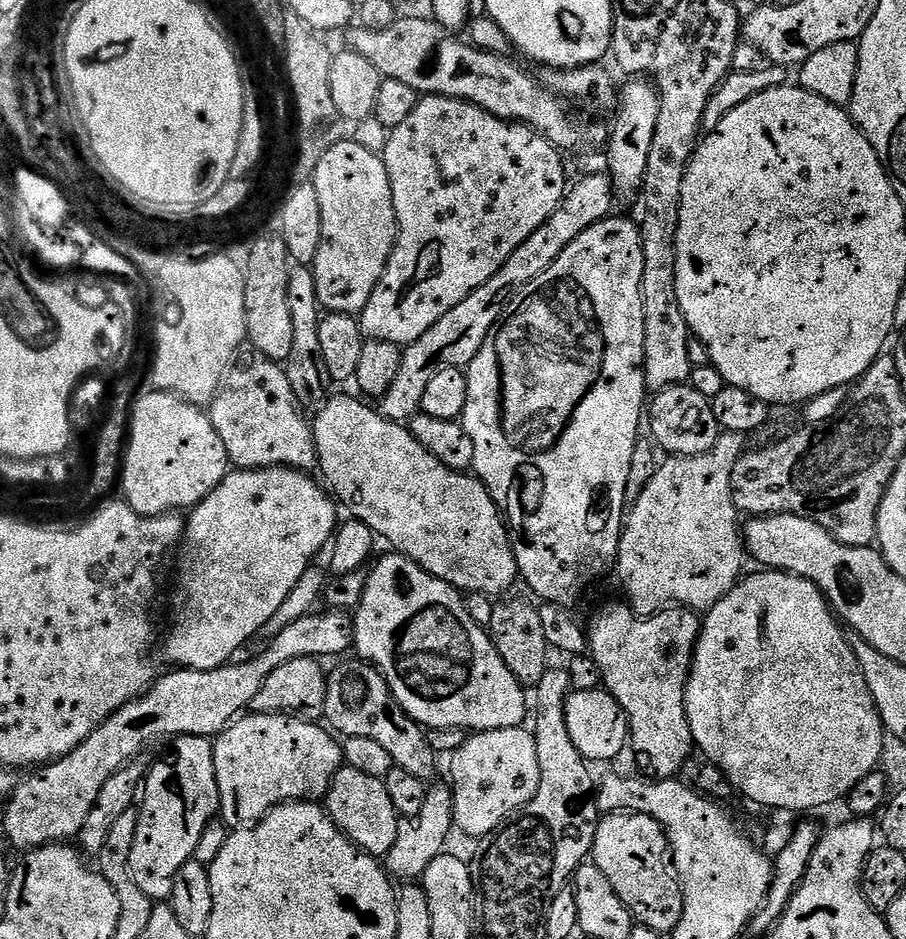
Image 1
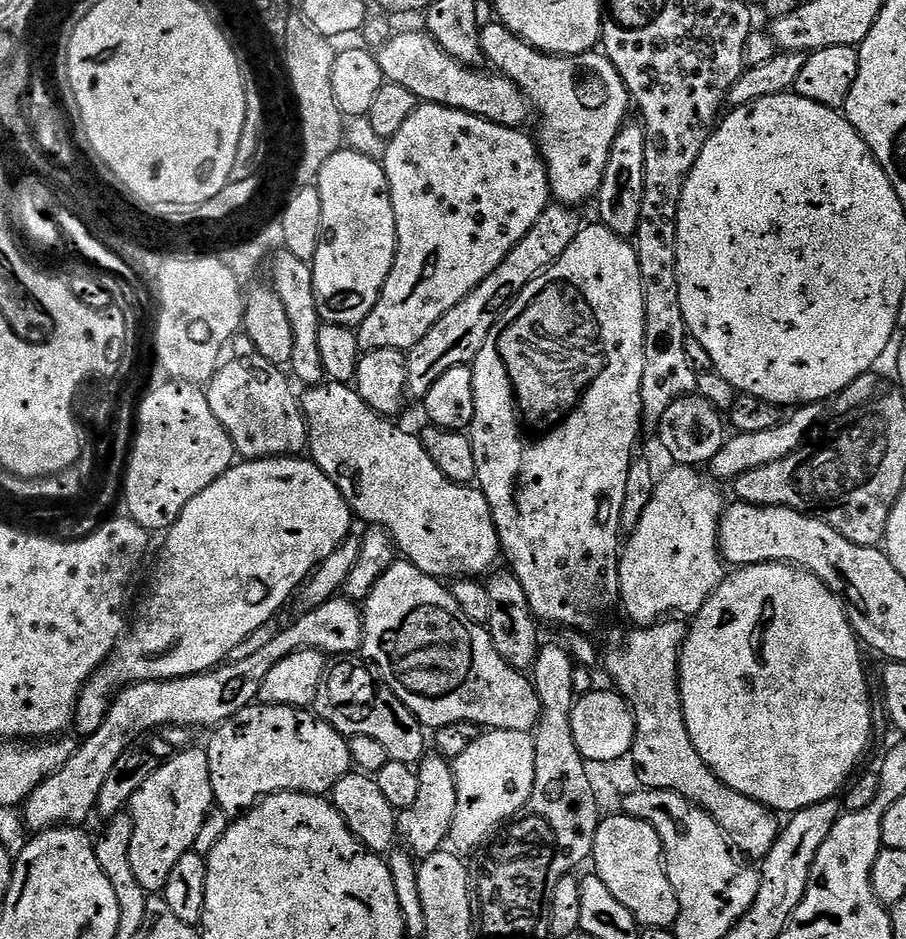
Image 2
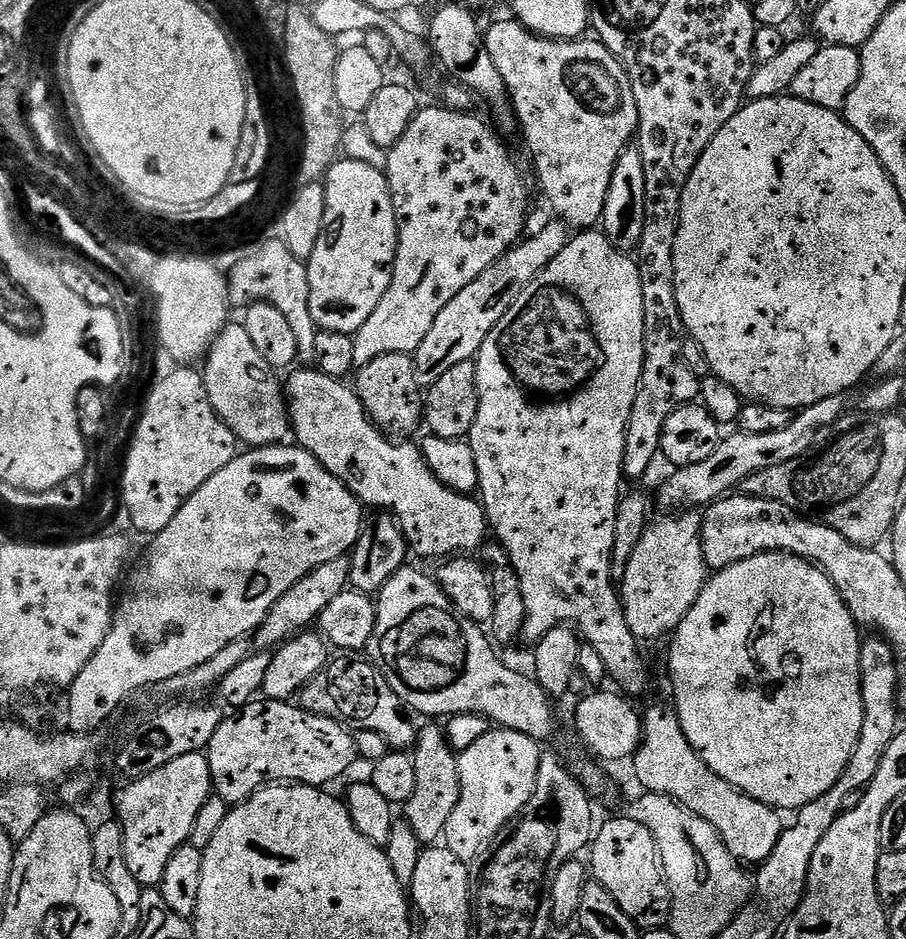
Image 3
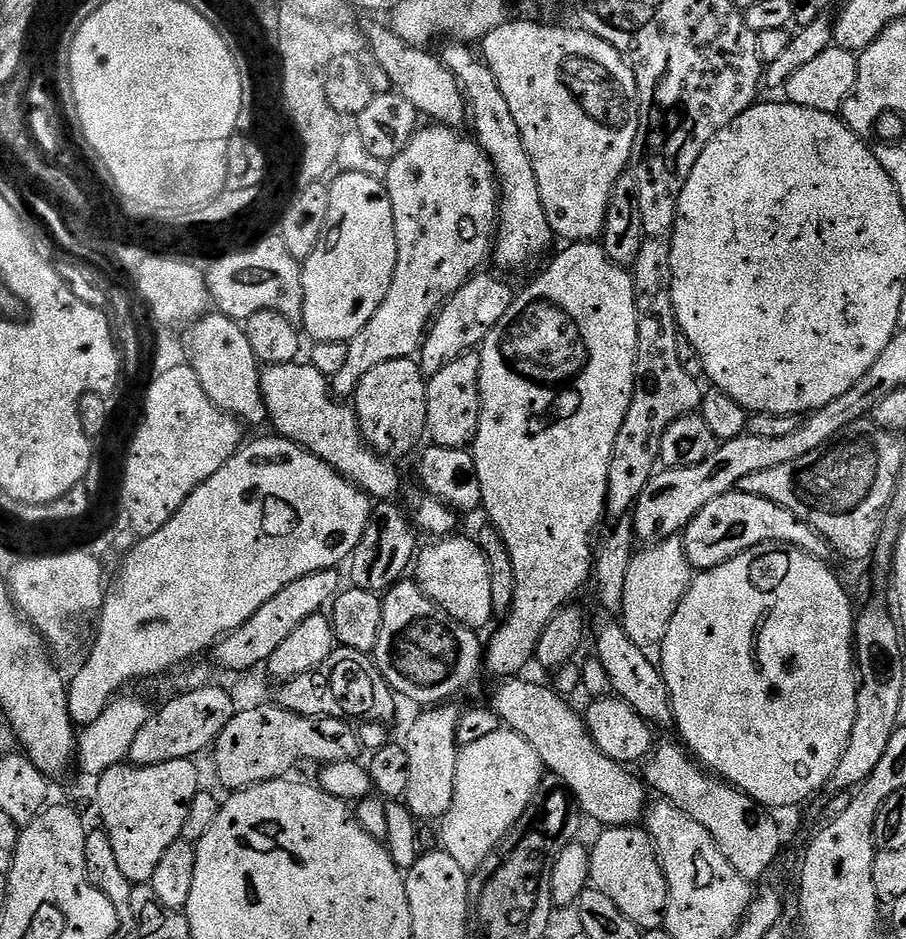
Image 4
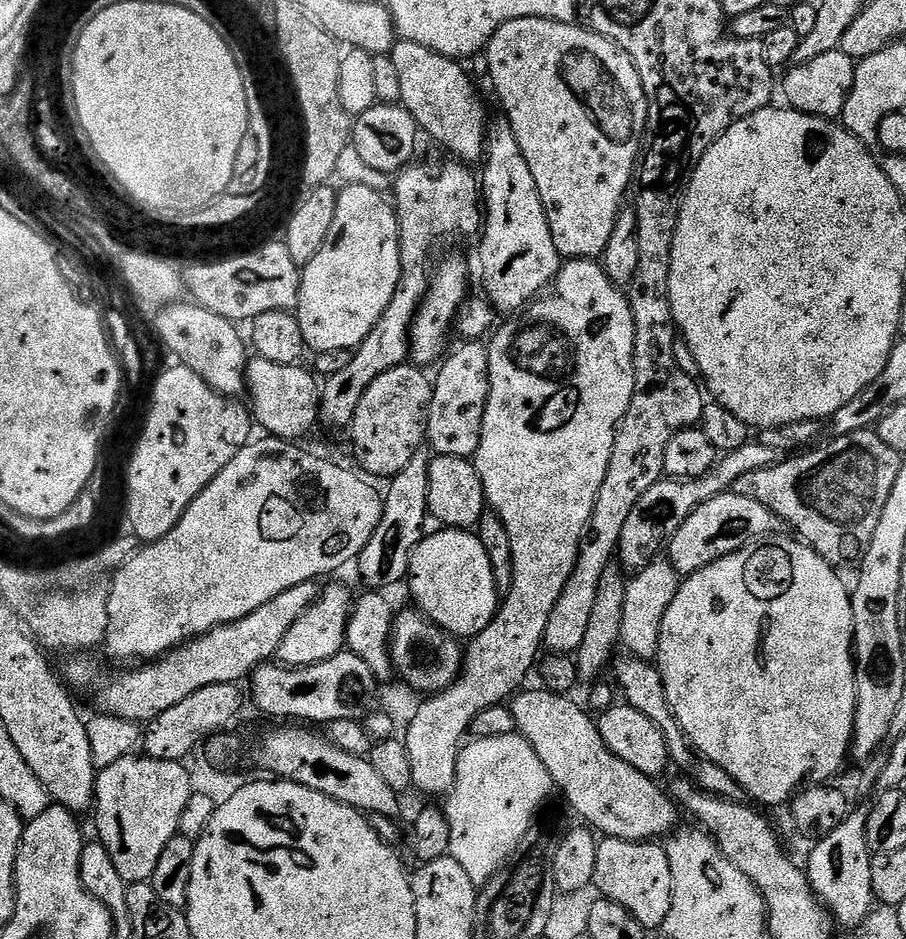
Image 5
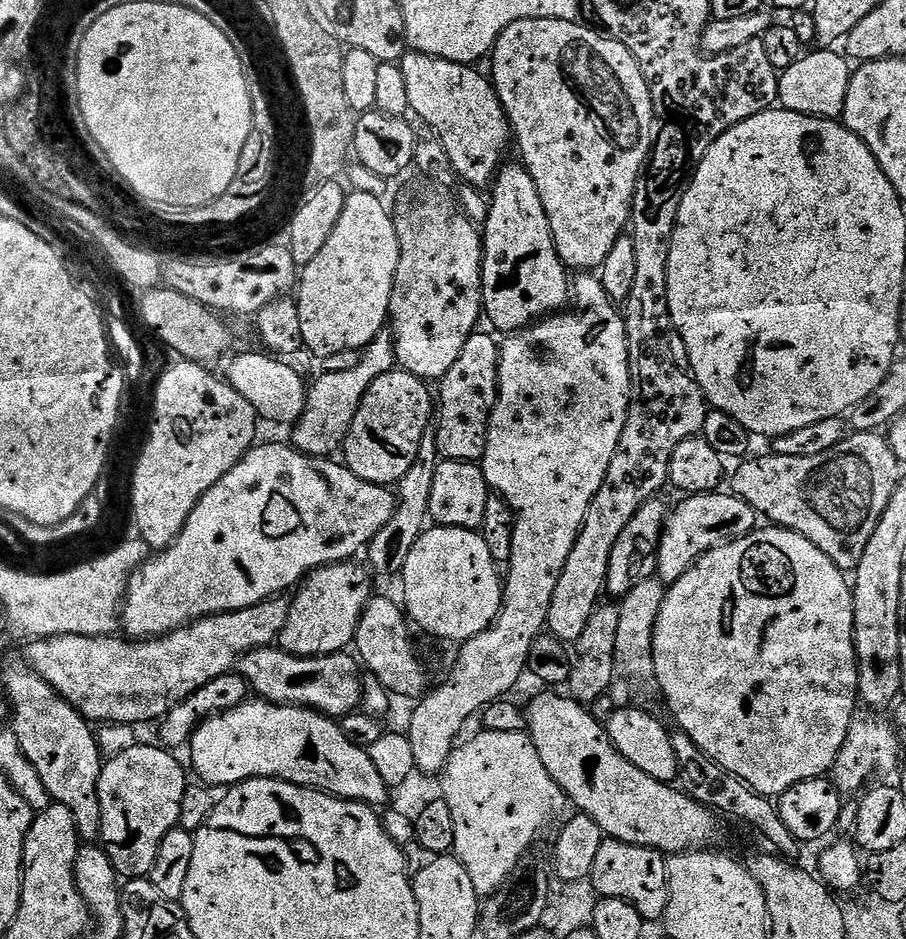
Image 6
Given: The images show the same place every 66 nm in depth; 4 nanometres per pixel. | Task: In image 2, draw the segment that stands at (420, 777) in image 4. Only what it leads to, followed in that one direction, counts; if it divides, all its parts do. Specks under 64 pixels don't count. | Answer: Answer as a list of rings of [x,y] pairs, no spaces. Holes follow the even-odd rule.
[[[439,754],[425,755],[416,768],[416,773],[418,774],[418,799],[414,801],[414,806],[399,809],[396,831],[403,847],[413,857],[423,858],[441,851],[451,837],[454,810],[458,806],[458,790],[452,773],[452,764]]]

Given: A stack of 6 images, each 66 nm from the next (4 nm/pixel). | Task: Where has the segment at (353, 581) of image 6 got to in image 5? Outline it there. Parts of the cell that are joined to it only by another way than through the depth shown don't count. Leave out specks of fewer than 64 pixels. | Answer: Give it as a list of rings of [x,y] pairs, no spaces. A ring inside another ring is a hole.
[[[340,584],[325,587],[315,602],[304,611],[302,618],[298,618],[294,626],[290,626],[286,638],[282,638],[282,646],[278,646],[275,659],[290,668],[297,668],[329,660],[339,652],[345,651],[348,643],[348,619],[352,613],[353,603],[354,592],[350,589],[343,588]]]

